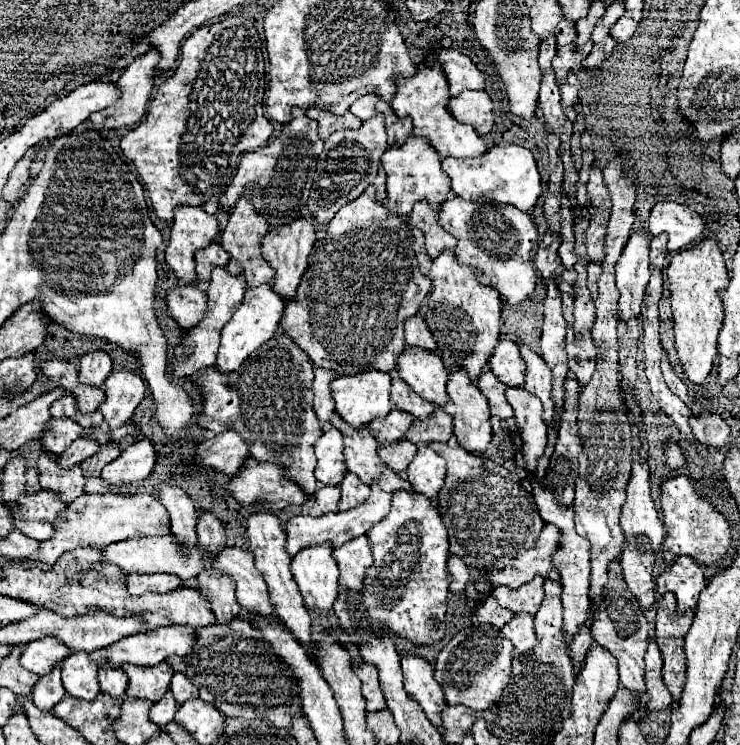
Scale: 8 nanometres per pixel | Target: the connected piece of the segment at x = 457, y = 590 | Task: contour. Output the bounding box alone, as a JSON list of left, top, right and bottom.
[449,555,483,595]

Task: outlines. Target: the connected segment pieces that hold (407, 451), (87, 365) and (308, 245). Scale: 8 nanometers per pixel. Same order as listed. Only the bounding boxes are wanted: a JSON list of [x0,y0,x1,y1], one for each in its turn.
[[379,439,417,473],[79,351,111,387],[263,219,315,301]]

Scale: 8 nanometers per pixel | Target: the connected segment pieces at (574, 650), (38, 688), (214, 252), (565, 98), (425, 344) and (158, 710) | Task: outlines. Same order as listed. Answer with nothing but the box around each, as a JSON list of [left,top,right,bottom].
[[571,629,593,669],[33,667,65,711],[195,243,231,283],[559,73,579,121],[405,315,437,353],[149,691,179,727]]

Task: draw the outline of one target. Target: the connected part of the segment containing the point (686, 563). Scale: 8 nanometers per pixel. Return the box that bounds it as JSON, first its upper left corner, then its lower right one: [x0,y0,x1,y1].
[657,557,707,615]

